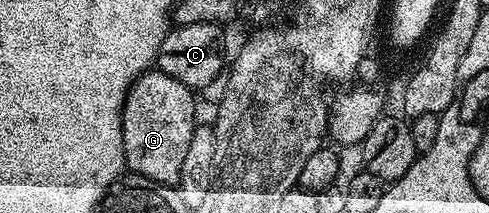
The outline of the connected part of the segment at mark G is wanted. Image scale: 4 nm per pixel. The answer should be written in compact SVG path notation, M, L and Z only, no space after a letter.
M152 68L131 86L123 102L121 136L123 137L123 160L132 175L148 178L161 186L178 183L181 164L185 164L185 152L193 140L194 102L192 87L173 80L158 68Z

